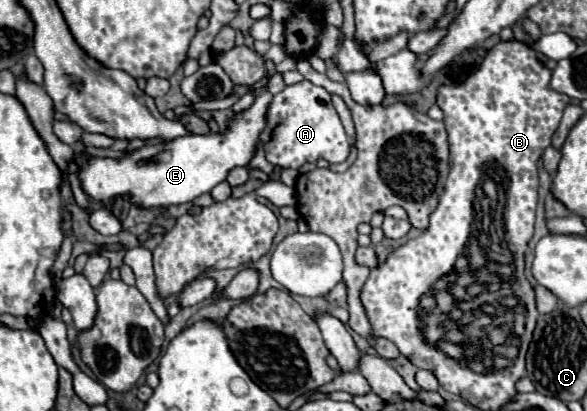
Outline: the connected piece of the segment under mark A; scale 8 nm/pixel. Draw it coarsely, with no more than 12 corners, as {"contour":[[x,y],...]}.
{"contour":[[309,80],[273,96],[259,140],[273,166],[351,152],[331,94]]}

